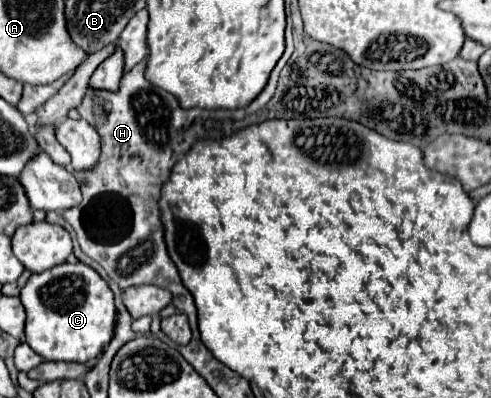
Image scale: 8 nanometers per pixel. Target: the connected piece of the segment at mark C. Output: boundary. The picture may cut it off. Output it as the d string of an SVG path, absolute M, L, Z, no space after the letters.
M61 264L41 274L31 274L19 294L25 310L27 344L43 360L65 360L87 364L95 360L113 338L115 304L107 282L87 264Z

